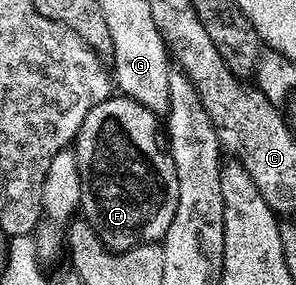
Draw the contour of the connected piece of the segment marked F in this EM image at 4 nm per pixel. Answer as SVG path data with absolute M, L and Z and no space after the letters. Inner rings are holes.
M85 117L81 125L81 129L96 129L96 135L94 135L94 151L92 151L90 167L80 175L79 210L94 229L94 233L112 253L129 251L131 247L137 247L139 243L155 243L163 240L167 227L175 215L176 207L175 198L169 192L168 195L164 192L155 169L148 164L149 156L141 151L138 145L134 145L134 141L123 129L110 129L118 125L120 120L121 117L104 117L100 123L96 123L100 127L94 127L90 117Z

